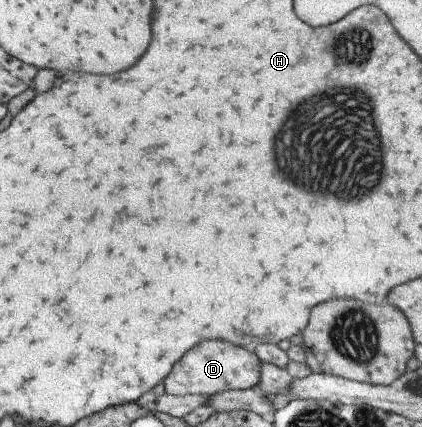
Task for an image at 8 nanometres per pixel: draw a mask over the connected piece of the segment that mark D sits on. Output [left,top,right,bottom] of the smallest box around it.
[164,341,261,396]

